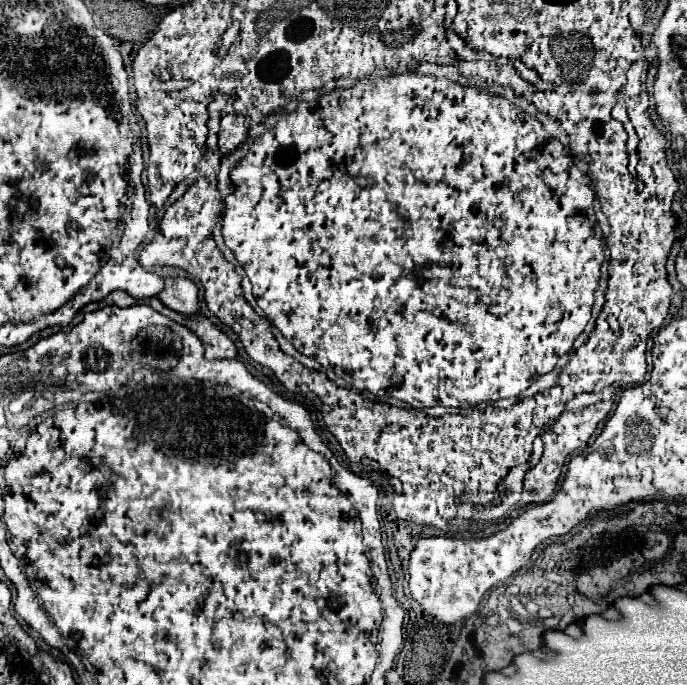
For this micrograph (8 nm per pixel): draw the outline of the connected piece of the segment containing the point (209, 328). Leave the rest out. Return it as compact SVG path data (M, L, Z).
M170 309L166 317L180 325L186 325L202 341L206 349L206 359L234 359L238 355L238 349L230 341L230 337L224 335L208 317L196 315L192 319L186 319L186 317L180 317L180 313L170 311Z

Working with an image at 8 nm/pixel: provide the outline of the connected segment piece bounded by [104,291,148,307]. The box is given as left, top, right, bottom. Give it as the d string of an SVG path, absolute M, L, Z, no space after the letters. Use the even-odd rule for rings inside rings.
M116 291L116 293L110 293L106 299L104 299L106 305L118 305L118 307L128 307L128 305L138 305L138 303L148 303L146 299L136 299L136 297L128 297L126 293L122 291Z

